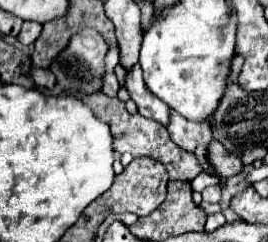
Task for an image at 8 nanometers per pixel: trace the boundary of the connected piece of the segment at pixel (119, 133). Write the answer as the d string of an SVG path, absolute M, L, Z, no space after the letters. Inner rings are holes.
M78 94L78 96L82 98L82 102L84 102L86 106L92 106L92 112L96 114L96 118L100 118L102 122L106 122L106 124L112 128L114 150L116 150L116 152L120 152L120 154L130 152L134 158L136 158L136 156L148 156L148 158L154 158L154 160L162 162L162 164L166 166L168 174L170 174L170 180L186 180L186 182L192 182L192 180L202 172L202 168L196 164L196 158L192 158L192 154L186 154L184 150L180 150L180 148L170 140L168 130L166 130L164 126L160 126L156 120L148 120L148 118L144 118L144 116L140 116L140 114L130 114L130 112L126 110L126 106L124 106L122 100L108 98L106 94L90 94L90 96L82 96L82 94Z

